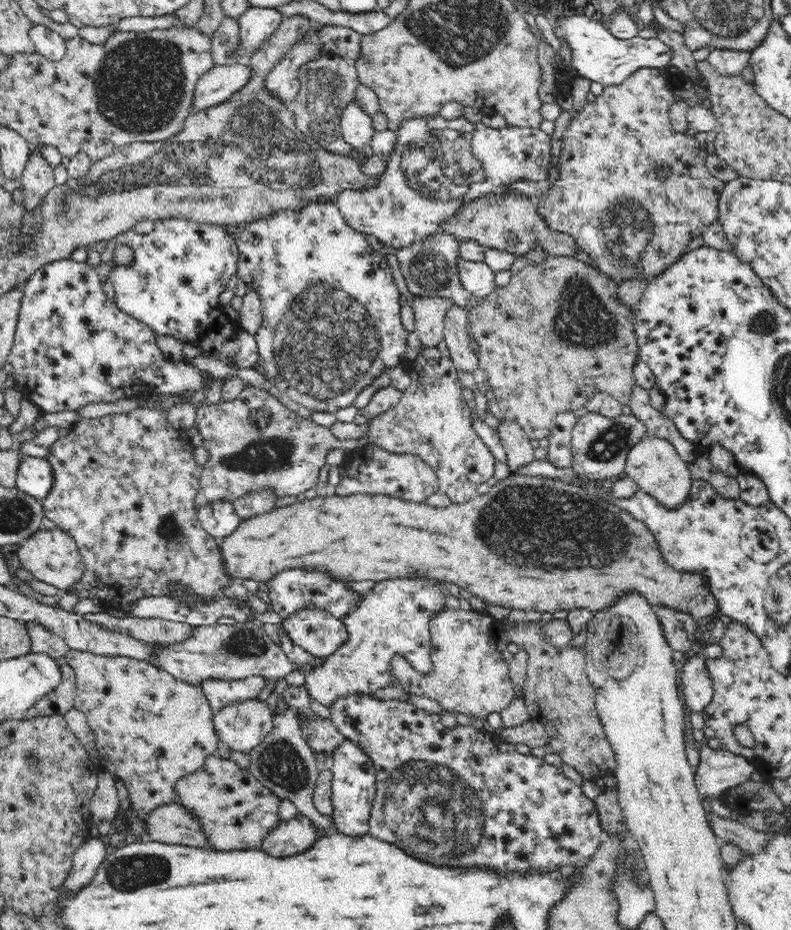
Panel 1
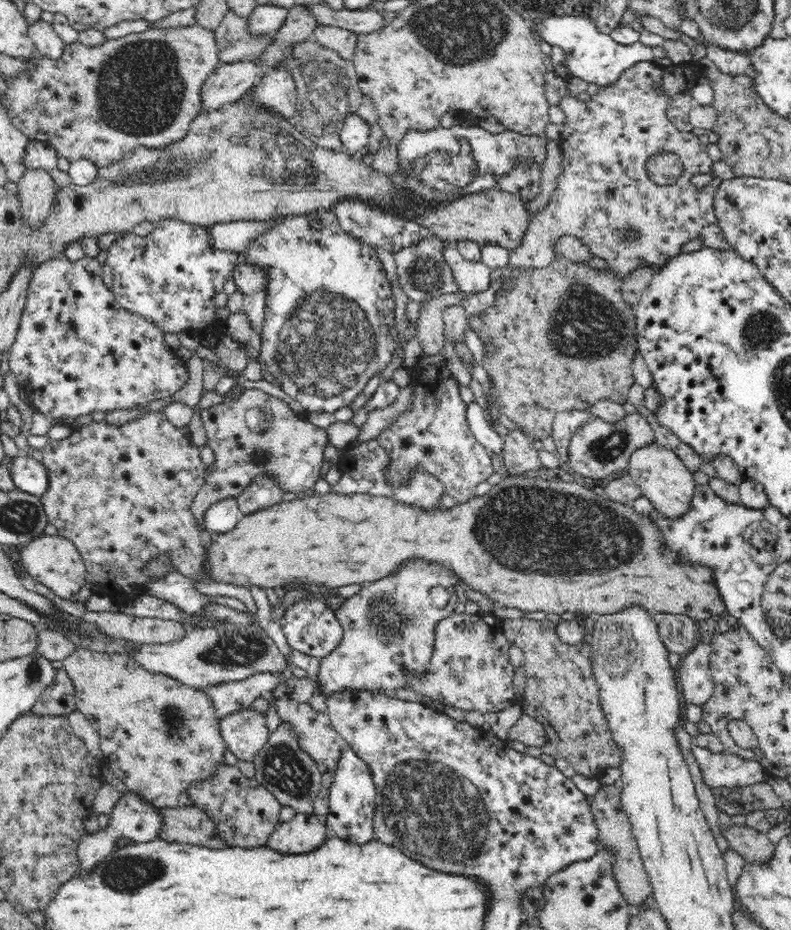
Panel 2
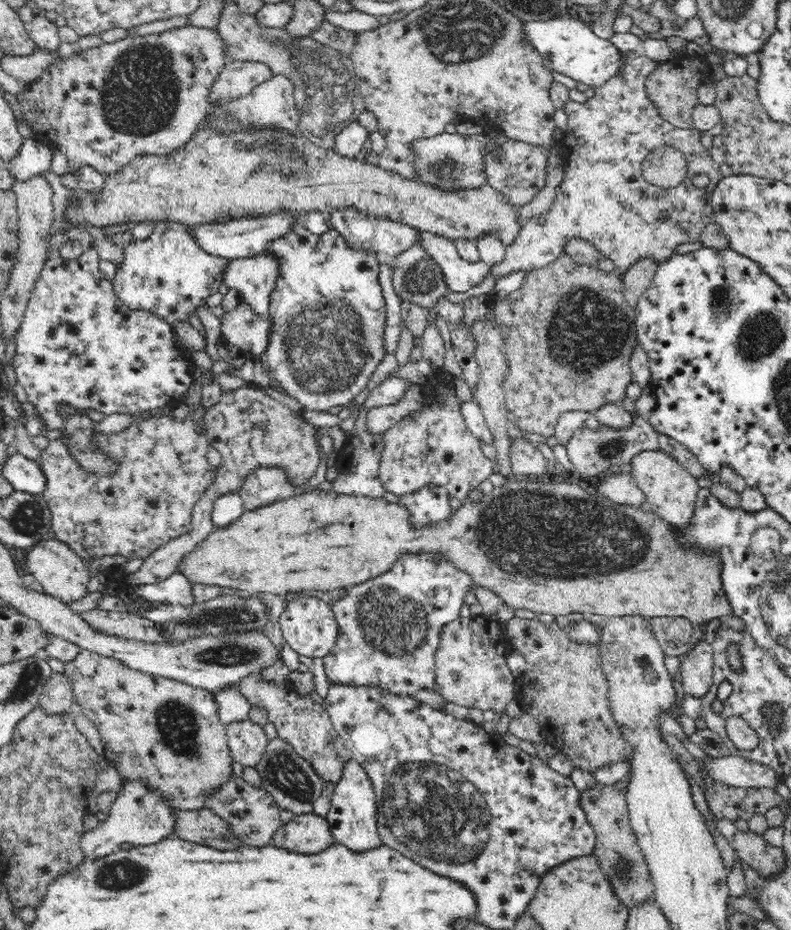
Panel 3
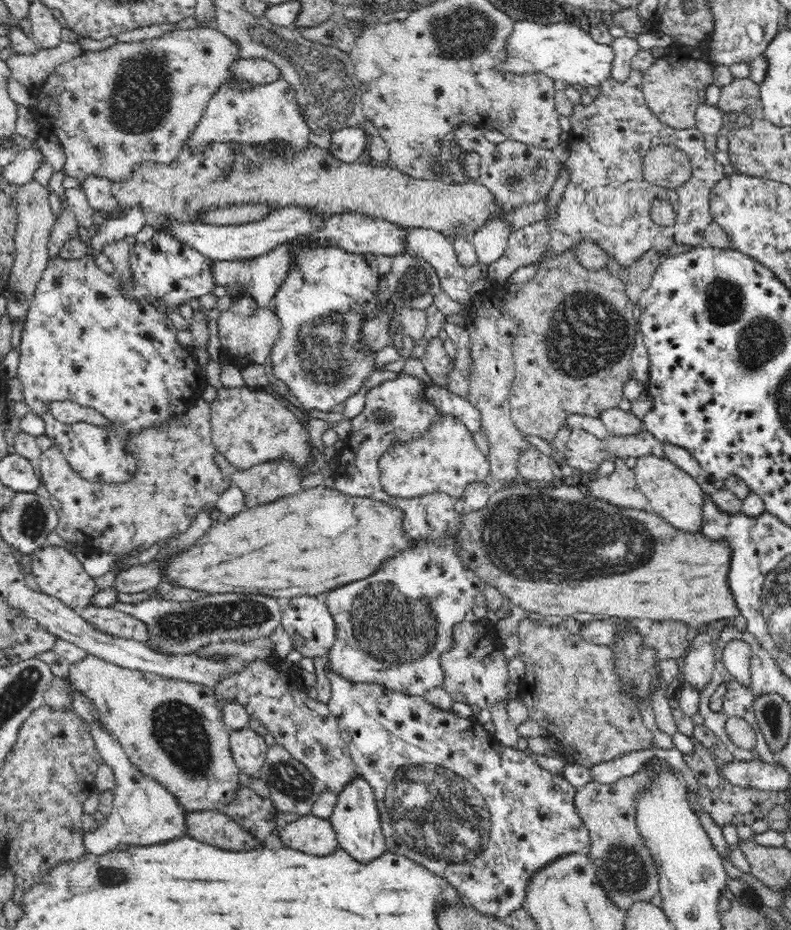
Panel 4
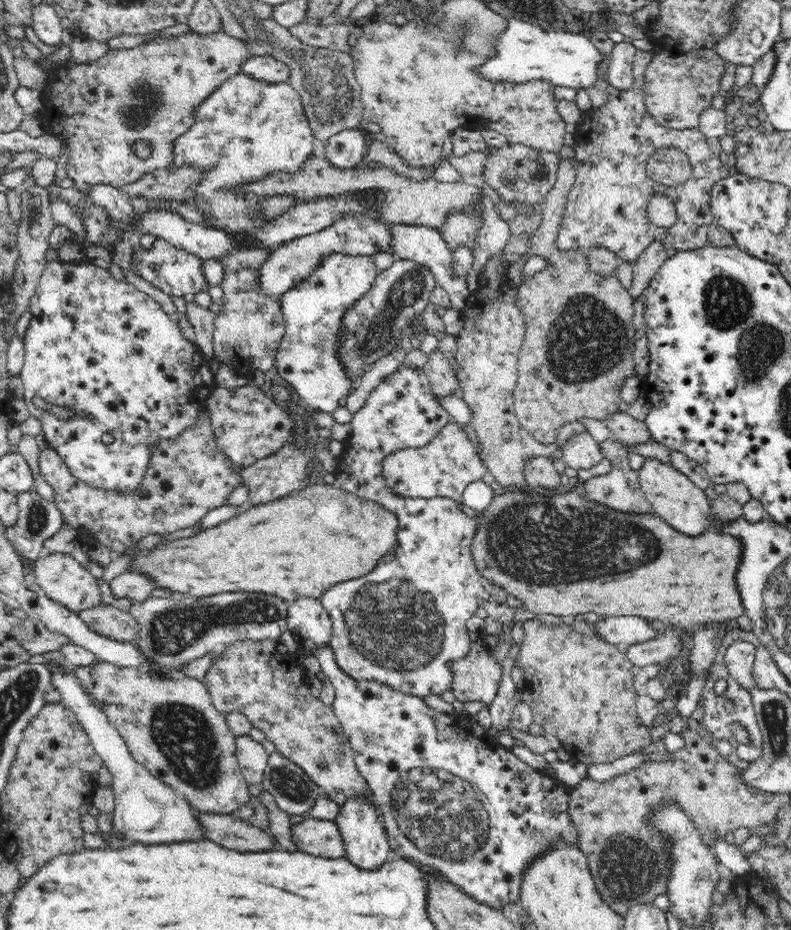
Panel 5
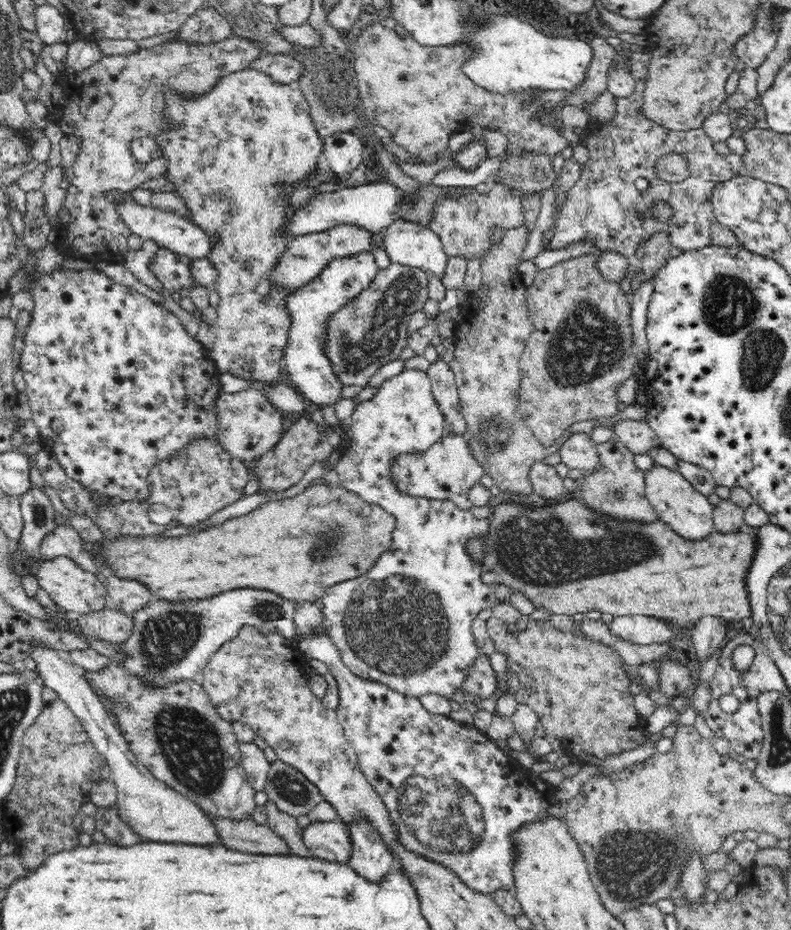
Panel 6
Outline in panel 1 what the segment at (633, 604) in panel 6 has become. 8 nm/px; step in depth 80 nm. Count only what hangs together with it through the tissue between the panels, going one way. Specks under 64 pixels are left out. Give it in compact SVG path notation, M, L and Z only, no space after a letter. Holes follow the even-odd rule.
M510 474L496 485L490 487L483 495L477 495L465 503L452 503L446 507L432 507L426 503L408 502L396 497L386 495L371 495L368 493L356 493L348 496L314 496L310 494L303 501L295 501L291 505L275 507L248 520L241 520L238 528L228 536L218 539L218 547L222 553L222 565L226 575L232 581L252 580L259 582L271 581L278 573L285 570L304 569L306 571L320 571L326 573L332 581L362 582L372 580L375 583L386 579L406 578L406 576L425 576L435 578L443 582L452 582L473 595L482 598L487 604L504 606L504 608L518 610L537 610L538 612L556 612L558 610L571 611L574 609L586 609L598 612L610 608L622 595L638 593L648 601L653 608L664 606L676 611L689 614L693 619L704 618L719 613L717 598L713 595L709 582L705 575L699 572L686 572L672 568L663 557L662 551L646 526L645 522L634 518L626 509L604 499L598 494L593 494L580 485L573 485L562 479L536 477L526 474Z

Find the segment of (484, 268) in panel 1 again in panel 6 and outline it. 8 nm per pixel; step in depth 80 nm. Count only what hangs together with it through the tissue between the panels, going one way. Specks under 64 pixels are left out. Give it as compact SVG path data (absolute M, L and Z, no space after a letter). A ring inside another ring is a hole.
M398 218L384 234L383 247L391 263L432 272L441 279L448 258L440 238L432 230Z

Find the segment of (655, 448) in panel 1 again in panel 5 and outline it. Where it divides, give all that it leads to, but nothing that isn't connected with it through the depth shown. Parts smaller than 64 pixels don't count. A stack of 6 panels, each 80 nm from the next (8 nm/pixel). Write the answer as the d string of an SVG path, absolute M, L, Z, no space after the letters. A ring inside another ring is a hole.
M646 459L642 468L637 471L642 492L652 505L652 514L682 534L691 537L711 530L713 518L710 500L685 474L676 470L671 464L664 464L654 459Z

